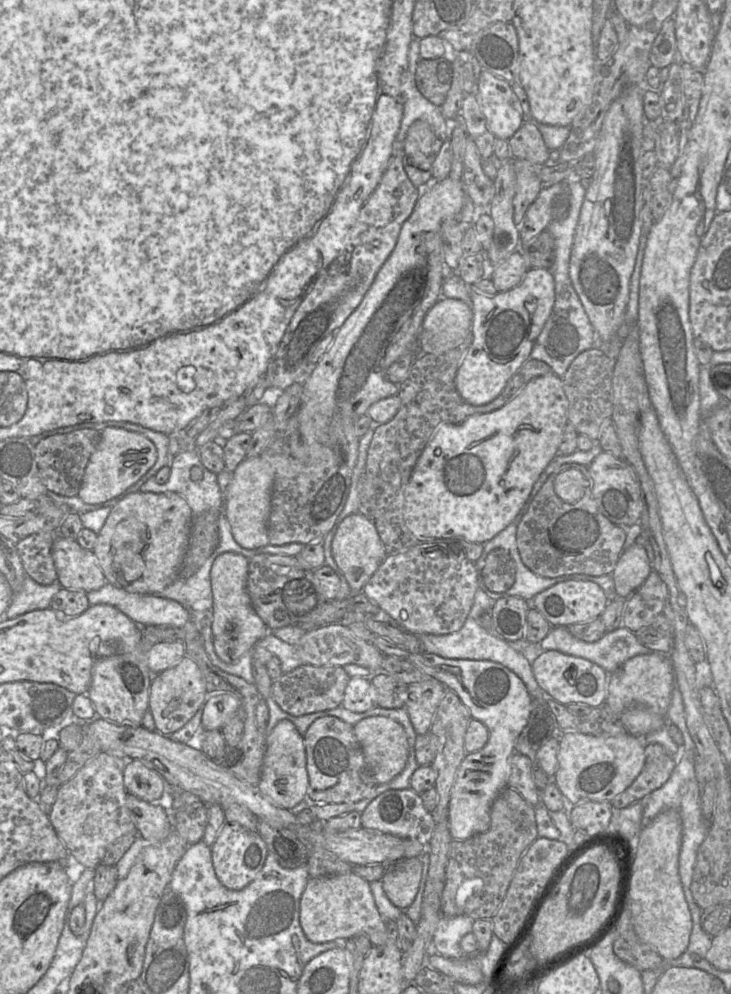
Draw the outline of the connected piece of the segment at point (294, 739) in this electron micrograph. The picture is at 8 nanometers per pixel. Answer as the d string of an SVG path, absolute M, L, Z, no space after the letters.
M281 720L266 735L266 751L257 788L271 803L290 810L307 798L308 786L304 736L299 734L292 722Z

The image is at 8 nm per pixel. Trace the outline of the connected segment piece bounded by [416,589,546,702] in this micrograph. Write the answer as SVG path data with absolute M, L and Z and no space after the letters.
M478 589L475 593L469 616L459 631L447 635L416 635L421 642L423 651L448 659L490 660L498 662L513 671L523 681L533 699L539 702L546 702L543 699L543 693L546 692L538 685L532 671L531 663L522 653L511 647L507 640L494 635L479 623L478 619L483 614L491 612L495 601L486 591Z

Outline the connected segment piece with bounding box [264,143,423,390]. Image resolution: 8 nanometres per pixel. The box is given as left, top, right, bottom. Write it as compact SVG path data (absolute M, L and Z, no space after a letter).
M394 143L392 155L387 167L377 187L362 206L344 250L327 265L294 312L278 349L268 363L267 370L264 374L267 387L285 390L293 383L303 383L316 365L310 363L310 356L314 353L318 344L331 333L336 333L359 306L378 271L396 246L402 225L412 214L415 204L423 190L423 188L415 187L408 178L403 163L403 145L401 148L395 148Z

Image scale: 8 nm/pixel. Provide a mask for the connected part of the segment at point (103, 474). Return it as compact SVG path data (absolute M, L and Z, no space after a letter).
M105 428L101 431L100 441L86 466L77 496L87 504L111 500L140 480L156 460L156 447L147 437L122 428Z

